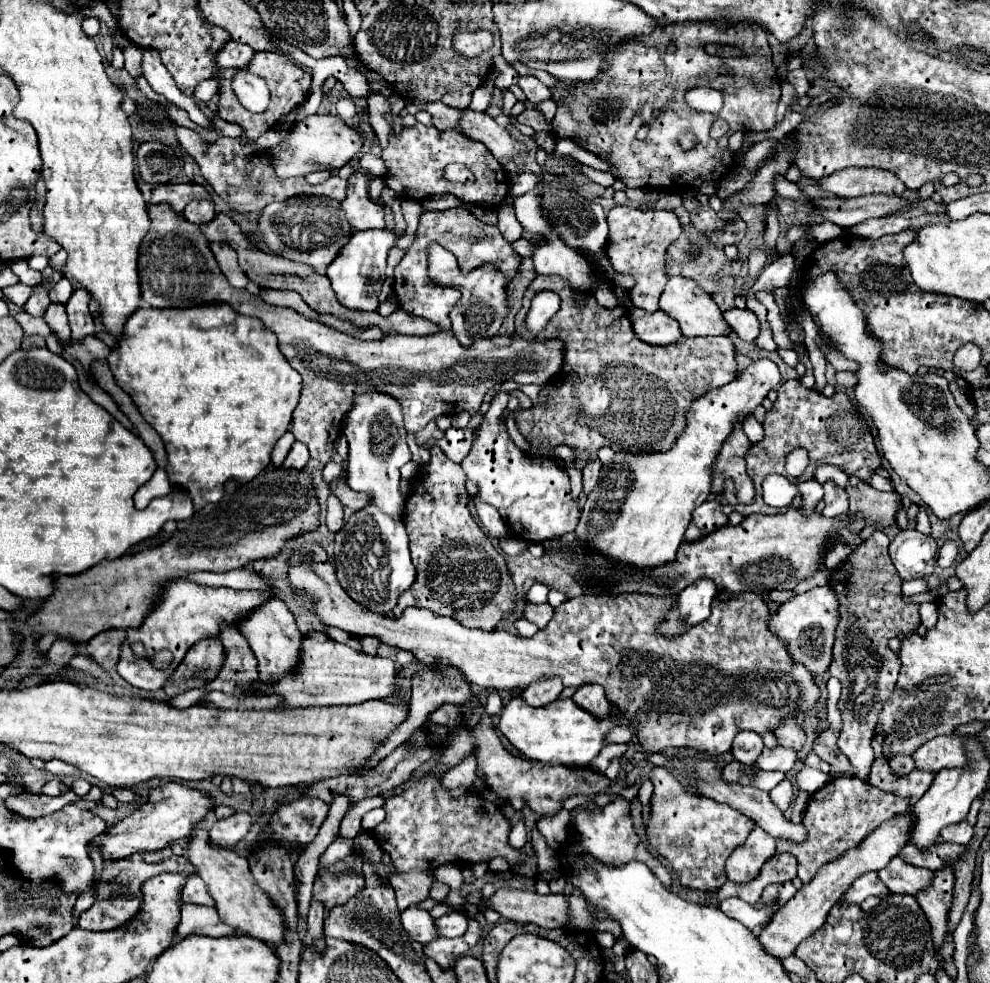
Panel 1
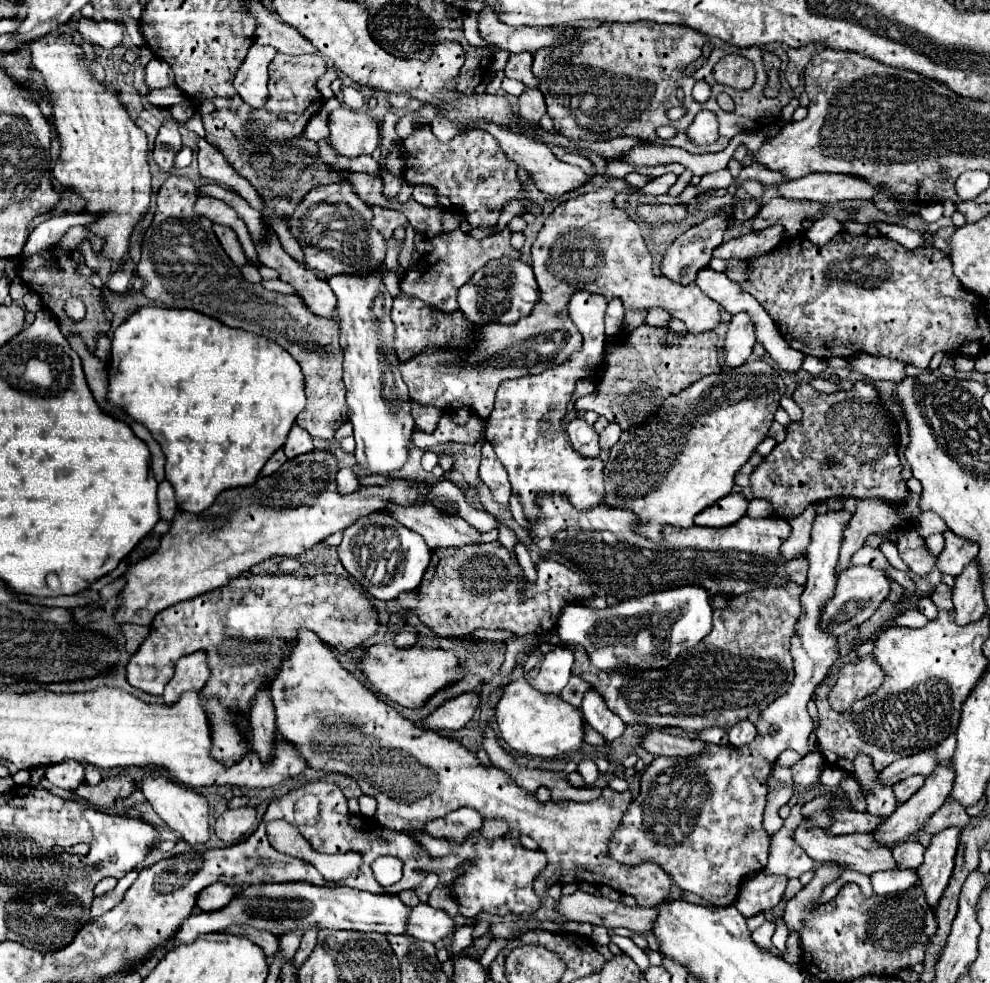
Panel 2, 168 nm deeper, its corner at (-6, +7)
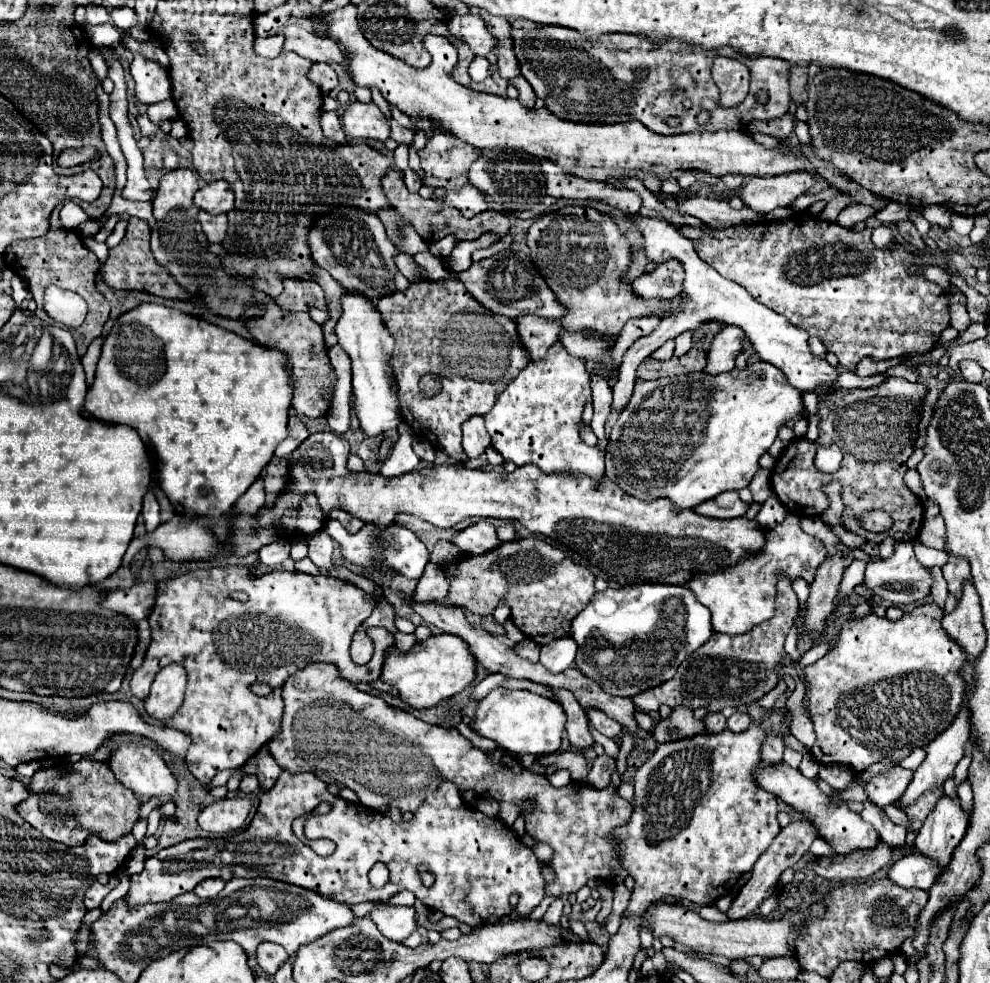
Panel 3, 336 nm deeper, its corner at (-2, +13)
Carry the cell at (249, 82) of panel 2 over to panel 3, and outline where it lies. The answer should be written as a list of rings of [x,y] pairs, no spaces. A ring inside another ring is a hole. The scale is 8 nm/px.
[[[276,34],[270,38],[256,38],[256,42],[254,42],[254,50],[260,56],[278,56],[282,52],[282,46],[284,46],[282,34]]]

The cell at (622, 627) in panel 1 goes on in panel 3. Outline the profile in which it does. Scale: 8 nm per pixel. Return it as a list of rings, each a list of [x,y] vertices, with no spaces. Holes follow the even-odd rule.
[[[780,578],[778,606],[770,622],[762,622],[742,636],[726,636],[714,632],[712,638],[680,666],[672,682],[664,682],[654,690],[646,690],[636,698],[632,698],[632,702],[644,712],[656,712],[660,704],[668,706],[686,704],[694,708],[706,706],[712,712],[720,712],[726,706],[746,706],[754,700],[760,700],[778,684],[780,660],[786,654],[784,638],[794,624],[796,610],[798,610],[798,598],[792,590],[792,582],[788,578]]]

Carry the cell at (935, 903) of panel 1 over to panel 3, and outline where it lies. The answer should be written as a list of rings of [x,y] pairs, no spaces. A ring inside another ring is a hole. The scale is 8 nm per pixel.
[[[942,796],[934,810],[924,820],[920,834],[916,836],[914,846],[918,852],[938,858],[946,866],[952,858],[954,848],[962,842],[968,828],[968,814],[962,810],[960,798]]]

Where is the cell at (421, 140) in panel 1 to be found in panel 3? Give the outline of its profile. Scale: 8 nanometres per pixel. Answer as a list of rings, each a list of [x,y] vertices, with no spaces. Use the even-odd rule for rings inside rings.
[[[434,134],[426,146],[418,152],[420,156],[420,166],[422,170],[426,172],[426,180],[424,184],[428,186],[442,186],[446,188],[446,196],[444,196],[444,206],[450,206],[450,208],[458,208],[462,212],[462,216],[466,218],[474,218],[476,214],[484,212],[488,208],[486,204],[486,194],[480,192],[478,188],[474,188],[470,182],[468,182],[468,166],[478,158],[478,150],[466,142],[462,142],[460,138],[456,136],[450,136],[450,134]]]

